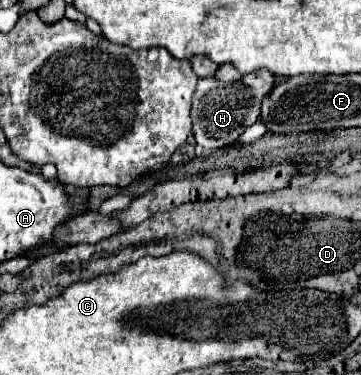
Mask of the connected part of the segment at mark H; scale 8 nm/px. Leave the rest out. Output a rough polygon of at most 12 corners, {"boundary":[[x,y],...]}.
{"boundary":[[232,64],[198,80],[192,134],[206,150],[230,146],[258,120],[268,70]]}

